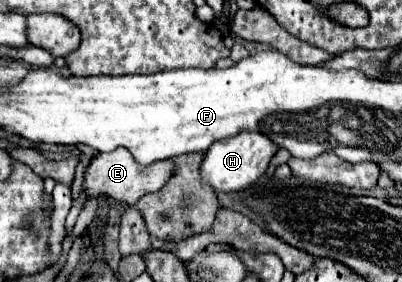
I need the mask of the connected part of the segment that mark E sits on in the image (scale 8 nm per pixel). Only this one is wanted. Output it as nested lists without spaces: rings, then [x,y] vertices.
[[[124,147],[114,149],[112,153],[100,153],[98,157],[94,157],[84,173],[84,189],[86,195],[110,195],[116,201],[122,201],[126,205],[134,205],[140,197],[148,195],[148,193],[156,193],[160,191],[172,177],[176,169],[174,161],[156,161],[150,165],[140,165]]]

